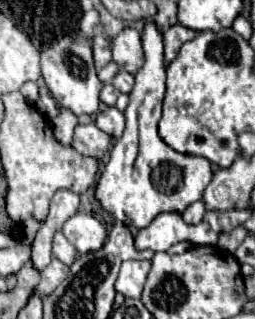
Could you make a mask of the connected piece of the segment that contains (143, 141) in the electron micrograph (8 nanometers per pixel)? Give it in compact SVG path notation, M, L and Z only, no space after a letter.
M148 21L144 25L142 45L144 65L136 73L136 85L130 91L130 105L124 111L126 129L124 135L114 141L110 161L106 163L96 187L100 205L118 221L138 229L150 225L150 221L162 211L184 211L190 203L202 199L202 193L212 179L212 165L208 159L198 155L182 155L160 139L158 121L162 117L166 69L162 33L154 21Z

